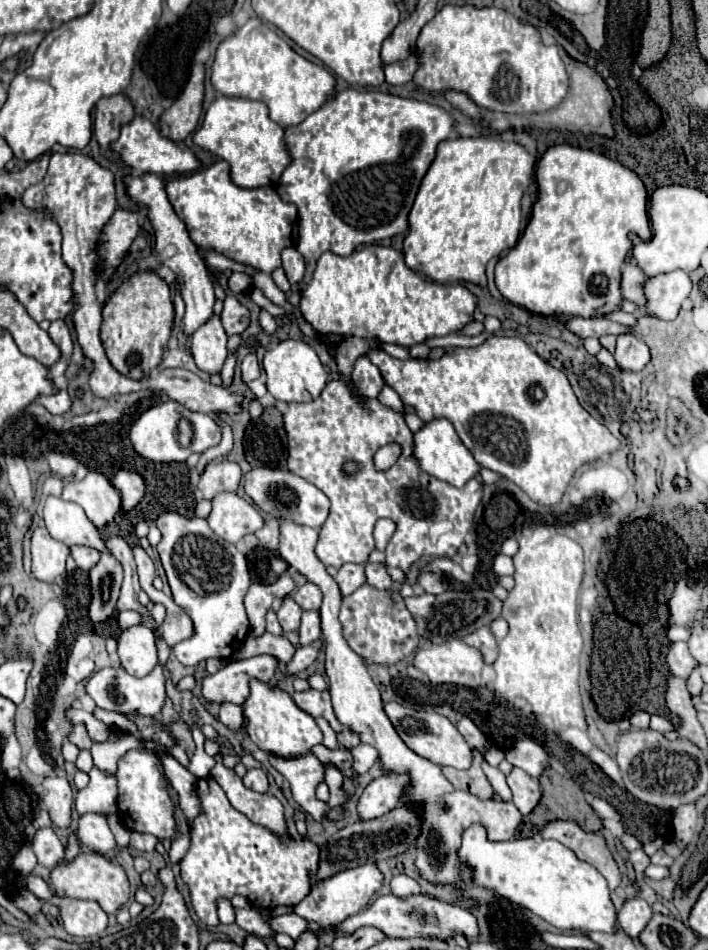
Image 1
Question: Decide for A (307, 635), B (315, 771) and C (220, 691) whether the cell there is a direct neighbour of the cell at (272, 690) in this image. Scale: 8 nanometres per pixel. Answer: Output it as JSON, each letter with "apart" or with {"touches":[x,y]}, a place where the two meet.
{"A":"apart","B":{"touches":[288,756]},"C":{"touches":[248,686]}}

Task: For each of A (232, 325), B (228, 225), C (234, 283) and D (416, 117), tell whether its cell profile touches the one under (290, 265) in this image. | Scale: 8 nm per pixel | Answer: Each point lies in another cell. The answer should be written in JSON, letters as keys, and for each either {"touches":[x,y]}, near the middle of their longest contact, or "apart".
{"A":"apart","B":{"touches":[281,251]},"C":"apart","D":{"touches":[304,260]}}

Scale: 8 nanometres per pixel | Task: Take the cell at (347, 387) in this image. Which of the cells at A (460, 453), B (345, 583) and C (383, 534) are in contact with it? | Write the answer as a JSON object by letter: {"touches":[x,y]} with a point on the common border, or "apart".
{"A":{"touches":[430,474]},"B":{"touches":[350,562]},"C":{"touches":[391,535]}}

